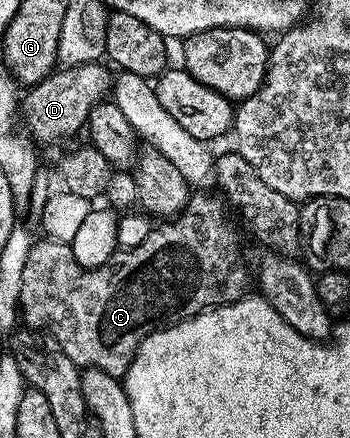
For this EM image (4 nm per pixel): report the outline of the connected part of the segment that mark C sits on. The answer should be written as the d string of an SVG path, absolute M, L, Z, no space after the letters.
M195 193L193 197L191 197L190 201L187 202L185 210L182 211L181 214L177 215L173 220L166 220L163 221L161 224L155 225L153 229L150 231L150 235L145 238L143 242L140 244L136 244L135 246L131 246L129 248L119 248L115 250L112 257L109 258L109 260L104 263L102 266L96 267L94 270L84 270L81 266L79 266L78 261L74 259L72 256L72 248L70 247L69 242L58 242L55 240L55 238L51 238L49 236L43 237L43 242L40 242L40 240L35 241L33 243L33 249L28 252L28 260L25 261L23 275L21 277L21 285L20 285L20 294L19 294L19 307L20 307L20 314L21 317L26 322L25 325L30 328L37 328L39 331L45 332L50 335L51 338L56 339L58 342L58 349L63 350L63 352L70 357L73 362L75 362L78 367L80 368L89 368L92 370L99 370L100 372L106 372L108 376L112 376L116 379L121 379L123 375L126 373L126 369L130 367L132 364L132 360L134 359L134 353L138 350L138 345L145 340L146 337L150 335L150 333L155 330L156 326L155 324L173 324L175 322L181 322L184 318L194 318L198 314L201 314L204 310L209 310L216 306L227 306L229 302L239 302L240 299L247 297L248 290L246 290L246 270L244 267L242 267L242 258L240 255L238 255L238 238L236 235L233 234L232 231L230 231L230 226L228 223L226 223L226 218L224 215L222 215L222 206L220 203L217 202L214 198L209 198L206 194L198 194Z

